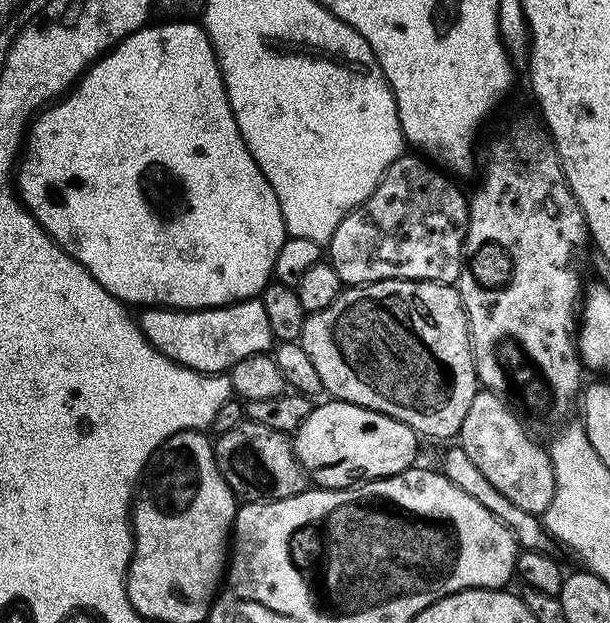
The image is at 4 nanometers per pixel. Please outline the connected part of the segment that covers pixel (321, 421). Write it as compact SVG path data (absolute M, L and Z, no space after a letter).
M327 399L324 405L316 404L311 414L293 434L295 457L308 478L320 489L345 489L364 479L392 477L412 468L419 453L420 438L405 423L384 413L366 409L353 403Z

